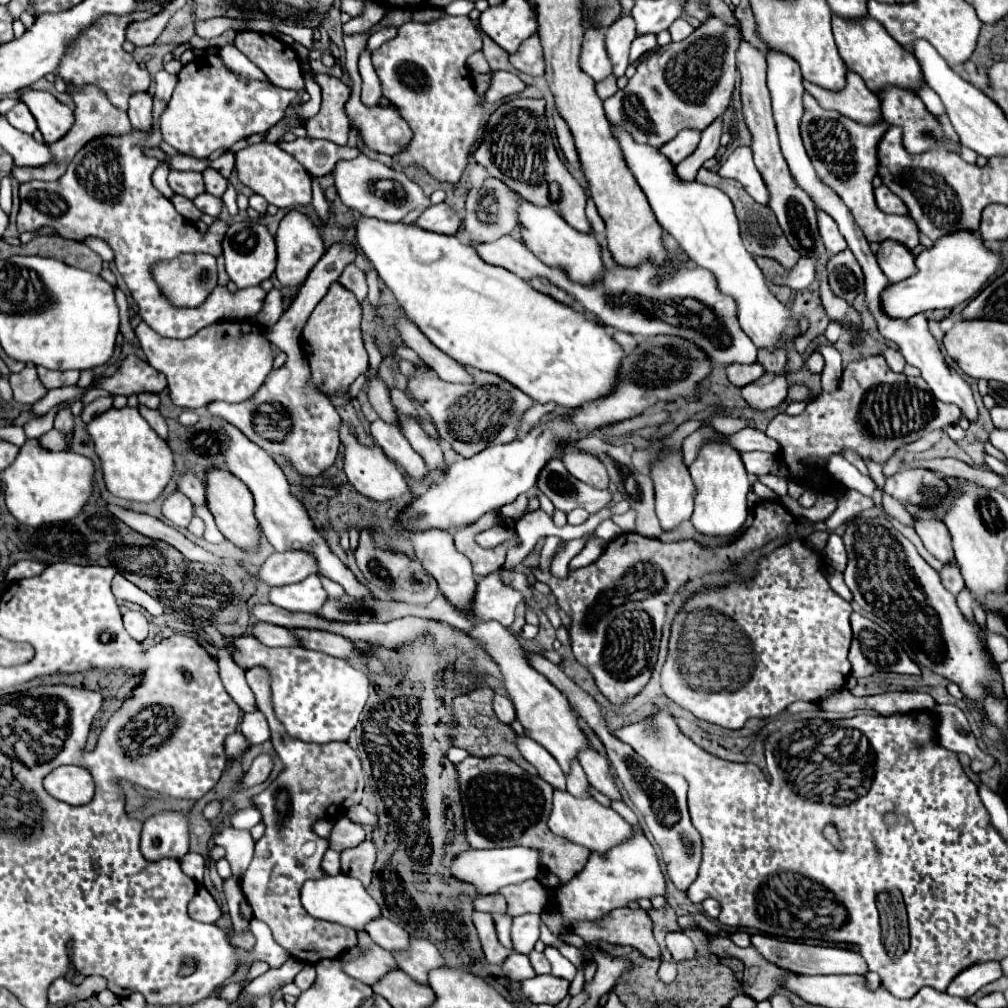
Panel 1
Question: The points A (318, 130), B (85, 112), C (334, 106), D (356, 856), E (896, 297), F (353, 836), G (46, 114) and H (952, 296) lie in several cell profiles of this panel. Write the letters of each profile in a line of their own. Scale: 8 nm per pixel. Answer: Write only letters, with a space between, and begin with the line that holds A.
A C
B
D
E H
F
G

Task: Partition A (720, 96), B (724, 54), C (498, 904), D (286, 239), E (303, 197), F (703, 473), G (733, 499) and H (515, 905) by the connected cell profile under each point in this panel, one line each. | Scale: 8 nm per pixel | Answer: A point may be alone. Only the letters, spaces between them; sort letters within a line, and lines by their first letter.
A B
C
D
E
F G
H

